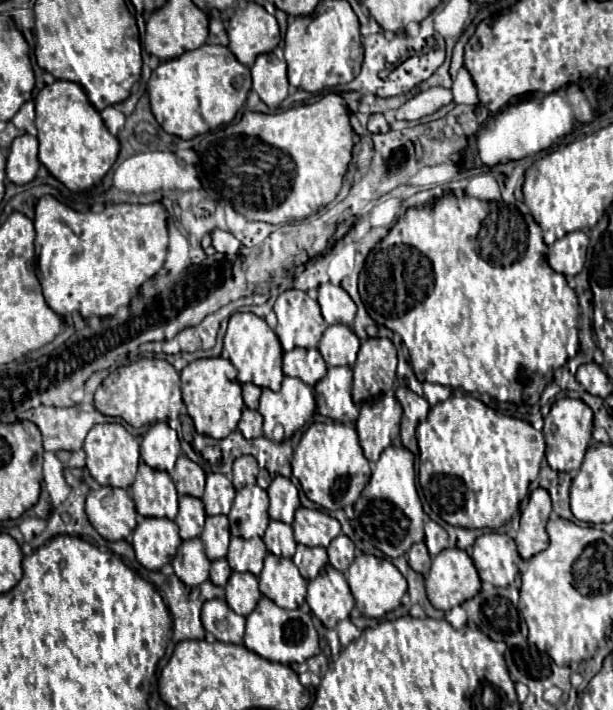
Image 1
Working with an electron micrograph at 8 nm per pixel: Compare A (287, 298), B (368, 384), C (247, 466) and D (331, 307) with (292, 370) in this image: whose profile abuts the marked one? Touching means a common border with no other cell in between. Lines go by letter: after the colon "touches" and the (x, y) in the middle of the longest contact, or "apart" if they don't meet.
A: touches (301, 347)
B: apart
C: apart
D: apart

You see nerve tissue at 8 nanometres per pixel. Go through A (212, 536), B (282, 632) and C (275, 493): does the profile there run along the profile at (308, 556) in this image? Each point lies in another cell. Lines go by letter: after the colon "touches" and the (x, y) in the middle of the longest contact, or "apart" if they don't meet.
A: apart
B: apart
C: apart

